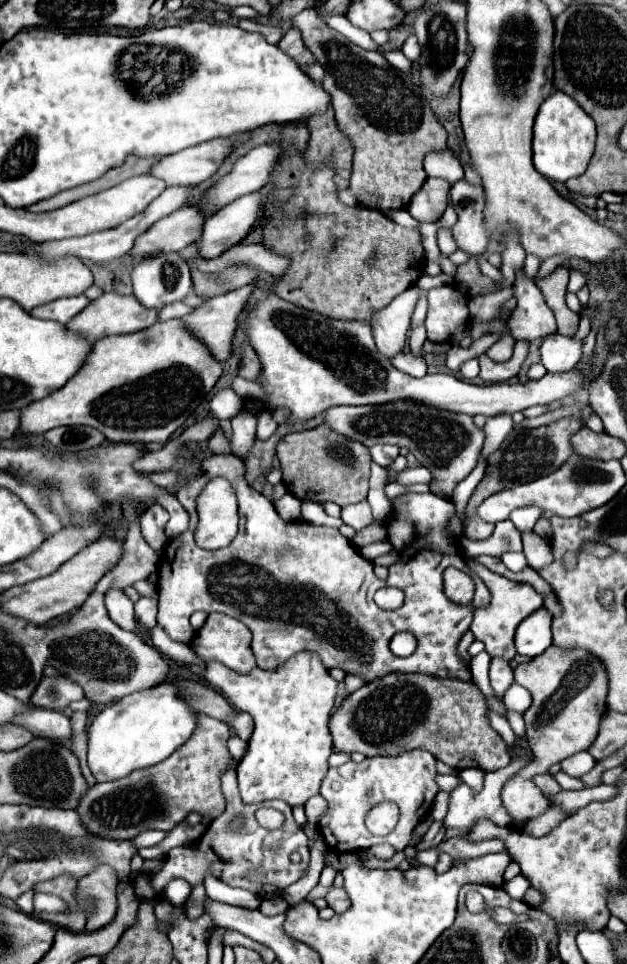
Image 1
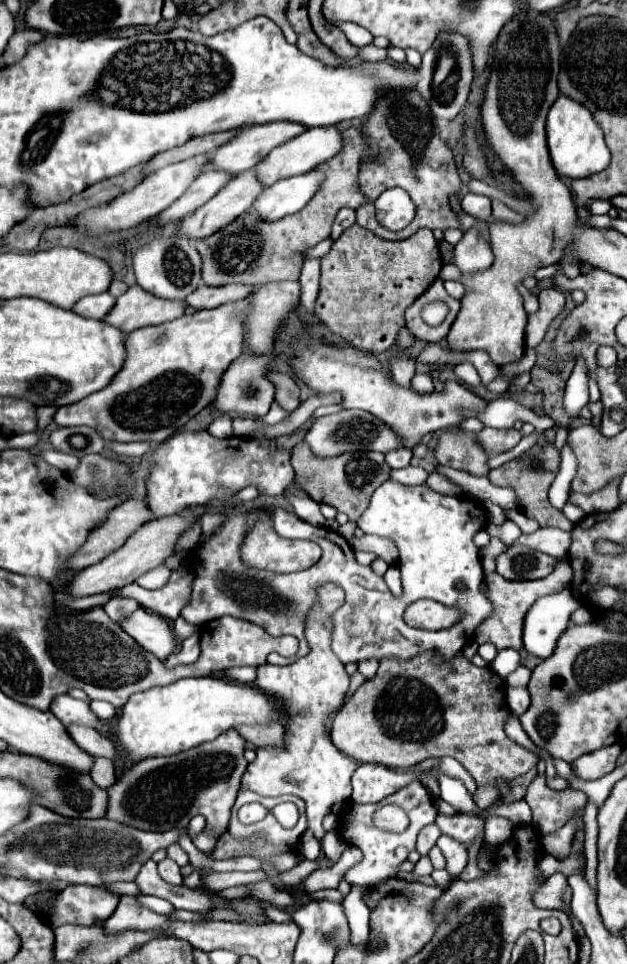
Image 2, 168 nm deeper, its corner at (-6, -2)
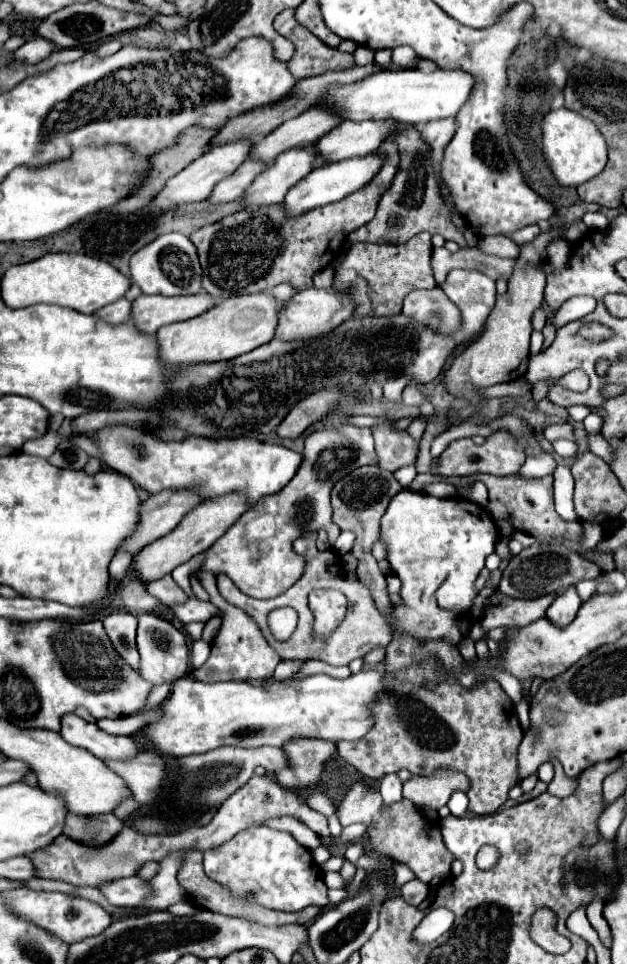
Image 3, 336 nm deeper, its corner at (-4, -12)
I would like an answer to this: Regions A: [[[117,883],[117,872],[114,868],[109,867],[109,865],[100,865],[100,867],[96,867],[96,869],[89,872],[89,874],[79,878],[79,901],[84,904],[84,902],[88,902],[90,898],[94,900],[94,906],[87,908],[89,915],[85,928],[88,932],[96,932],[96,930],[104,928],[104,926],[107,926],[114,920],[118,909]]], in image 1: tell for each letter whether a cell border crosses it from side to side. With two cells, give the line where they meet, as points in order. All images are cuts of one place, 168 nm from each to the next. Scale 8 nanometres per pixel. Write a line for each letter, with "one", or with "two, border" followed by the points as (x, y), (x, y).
A: one

